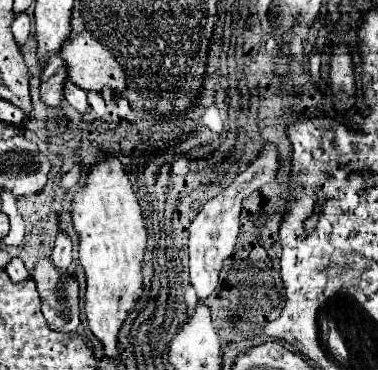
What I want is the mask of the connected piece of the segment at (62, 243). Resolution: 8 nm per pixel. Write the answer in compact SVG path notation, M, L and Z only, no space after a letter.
M58 233L58 239L52 251L52 263L58 271L68 271L72 265L72 241L64 233Z

